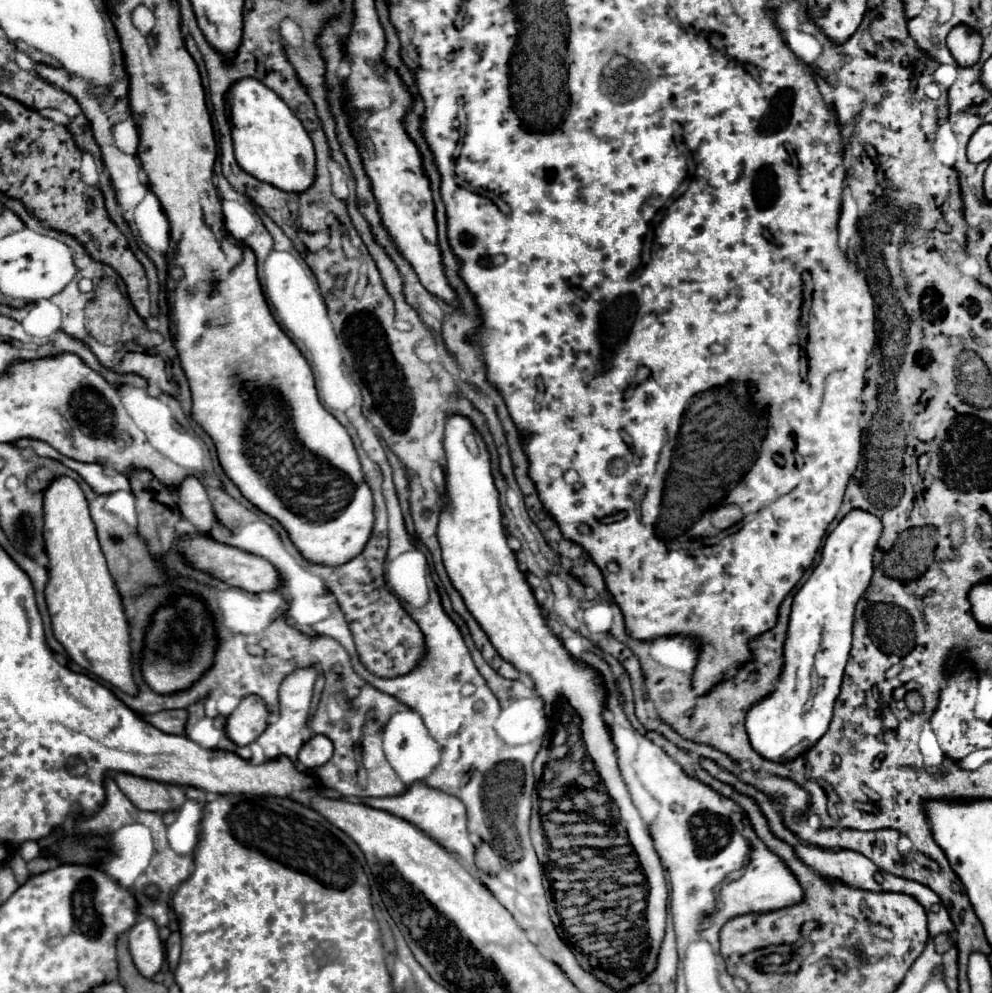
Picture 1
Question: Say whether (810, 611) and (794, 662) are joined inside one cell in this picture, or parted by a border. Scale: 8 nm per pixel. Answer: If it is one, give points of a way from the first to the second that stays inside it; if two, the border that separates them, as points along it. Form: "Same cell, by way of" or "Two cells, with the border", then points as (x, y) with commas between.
Same cell, by way of (803, 614), (791, 657)

